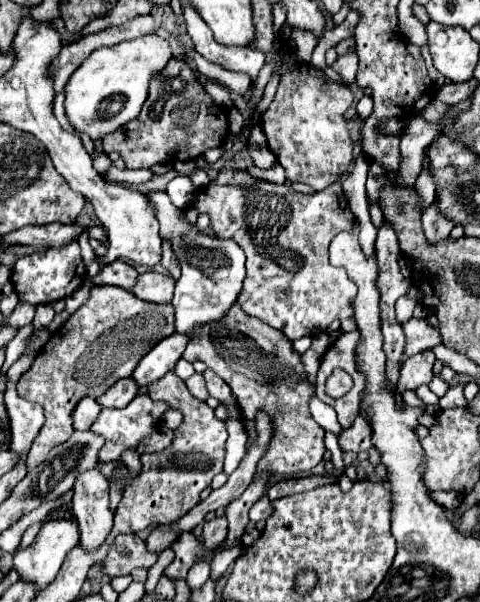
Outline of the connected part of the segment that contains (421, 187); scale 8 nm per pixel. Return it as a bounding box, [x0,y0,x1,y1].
[416,158,435,208]

